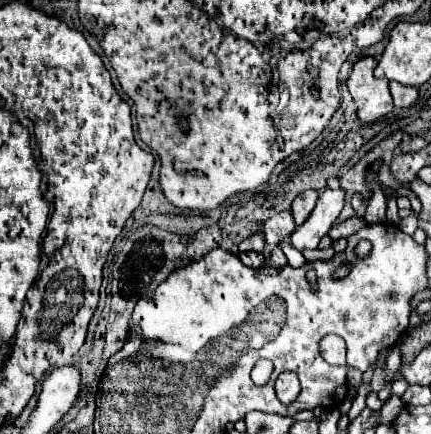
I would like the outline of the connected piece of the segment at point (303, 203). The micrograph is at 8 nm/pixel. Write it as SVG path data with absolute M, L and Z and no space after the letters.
M305 190L293 200L291 212L293 212L293 218L295 218L297 226L301 226L309 218L311 210L315 208L315 202L317 202L317 192L315 190Z

